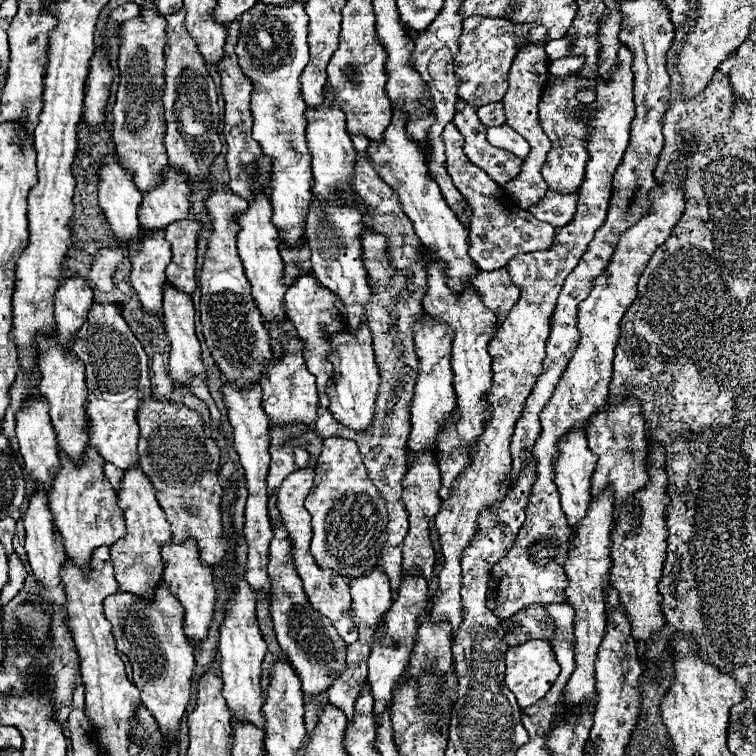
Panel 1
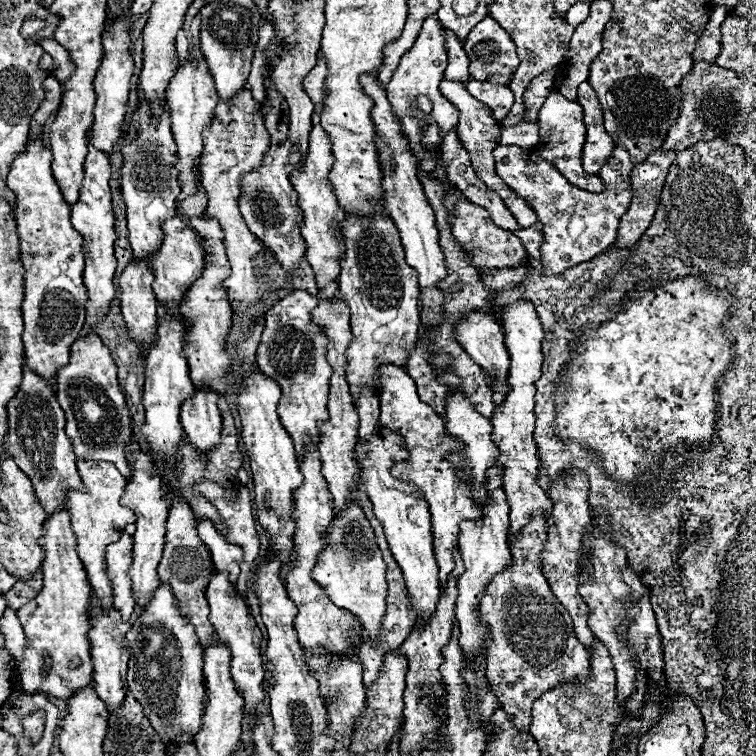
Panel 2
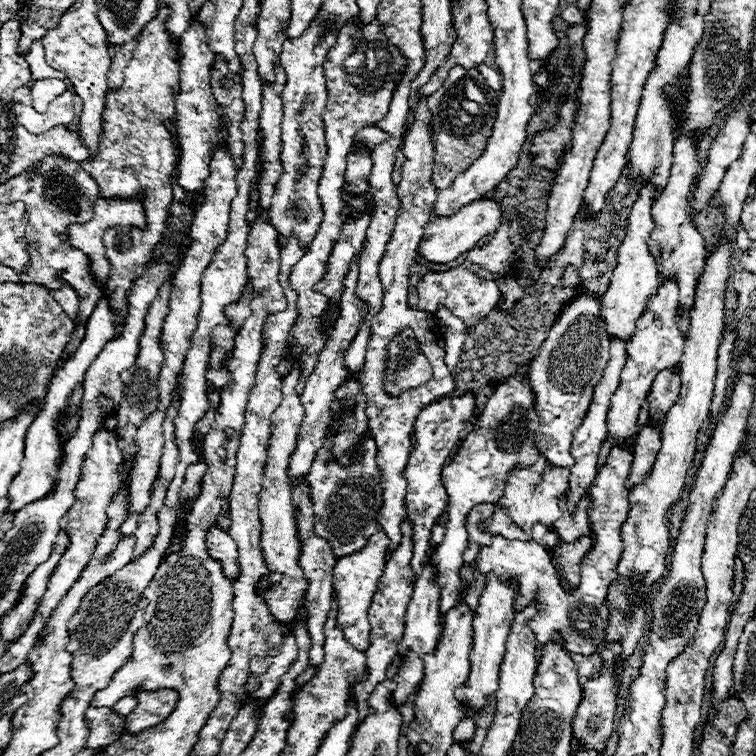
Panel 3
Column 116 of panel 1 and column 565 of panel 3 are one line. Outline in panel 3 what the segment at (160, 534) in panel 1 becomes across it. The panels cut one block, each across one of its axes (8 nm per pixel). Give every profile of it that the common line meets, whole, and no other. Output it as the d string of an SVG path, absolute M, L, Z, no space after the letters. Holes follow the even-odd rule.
M562 538L556 540L552 548L548 548L552 566L560 572L560 576L570 584L578 586L580 582L580 558L592 548L590 538L578 538L576 542L564 542Z

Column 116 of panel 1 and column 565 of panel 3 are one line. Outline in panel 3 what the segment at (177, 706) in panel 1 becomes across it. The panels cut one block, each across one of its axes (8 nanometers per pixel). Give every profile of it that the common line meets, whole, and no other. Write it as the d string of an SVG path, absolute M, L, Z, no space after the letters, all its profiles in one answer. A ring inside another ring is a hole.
M612 448L604 468L600 468L600 472L596 474L594 482L588 488L588 518L590 518L590 530L592 530L592 550L582 558L582 566L580 566L580 586L572 592L562 590L560 586L557 570L551 564L550 555L544 546L536 544L536 542L520 542L520 540L508 540L502 536L494 536L490 546L484 546L478 554L478 558L474 560L476 568L486 576L490 572L494 572L502 582L512 582L514 588L518 590L516 594L516 602L514 602L514 610L524 610L526 606L530 606L532 602L536 602L538 614L528 622L528 626L534 630L536 640L540 644L546 644L552 640L552 634L558 632L562 638L562 646L570 652L570 654L582 654L582 656L592 656L600 646L604 646L604 638L606 638L606 628L608 628L608 608L604 606L606 602L606 590L610 586L610 582L616 578L616 564L620 560L622 554L622 538L620 538L620 526L628 516L628 490L624 488L624 482L628 478L628 468L632 464L632 452L626 452L622 448Z

